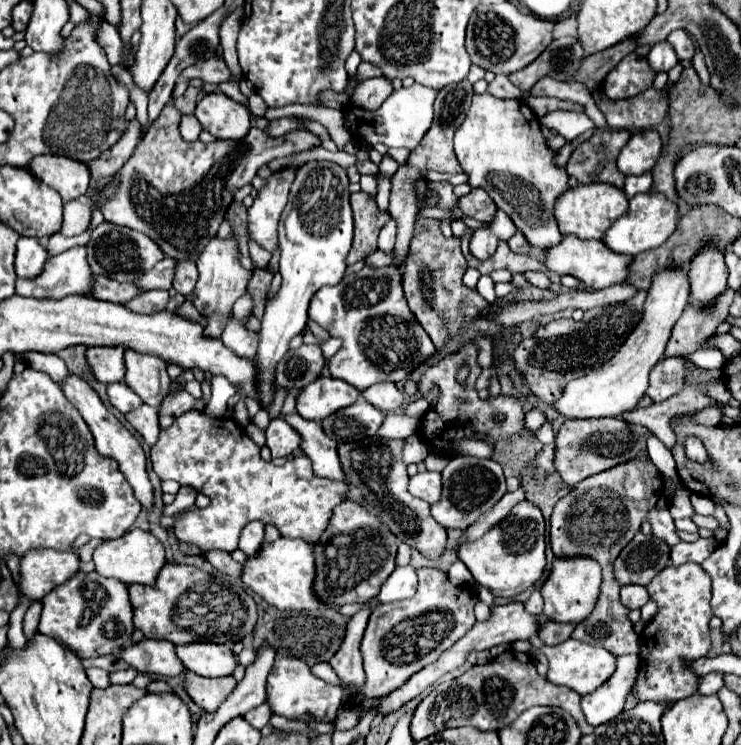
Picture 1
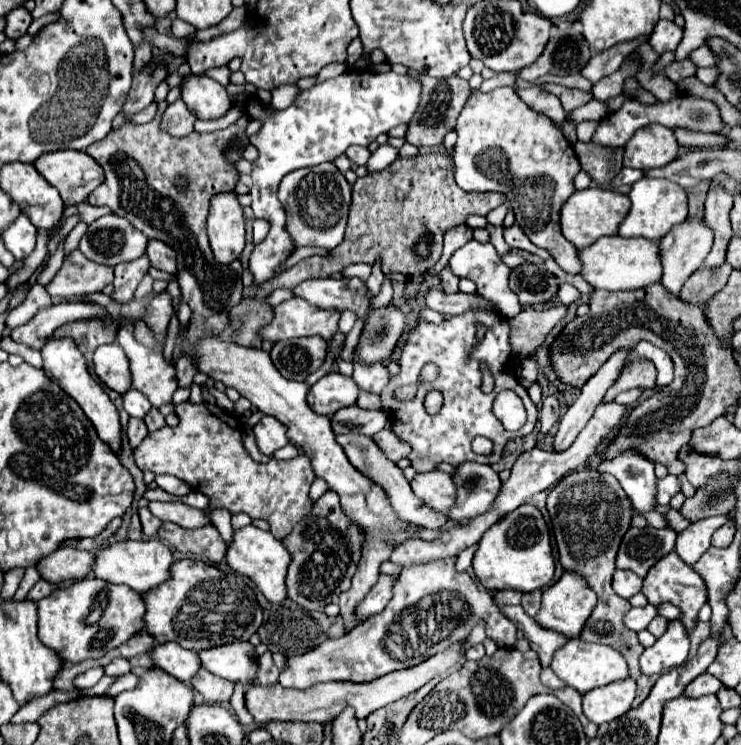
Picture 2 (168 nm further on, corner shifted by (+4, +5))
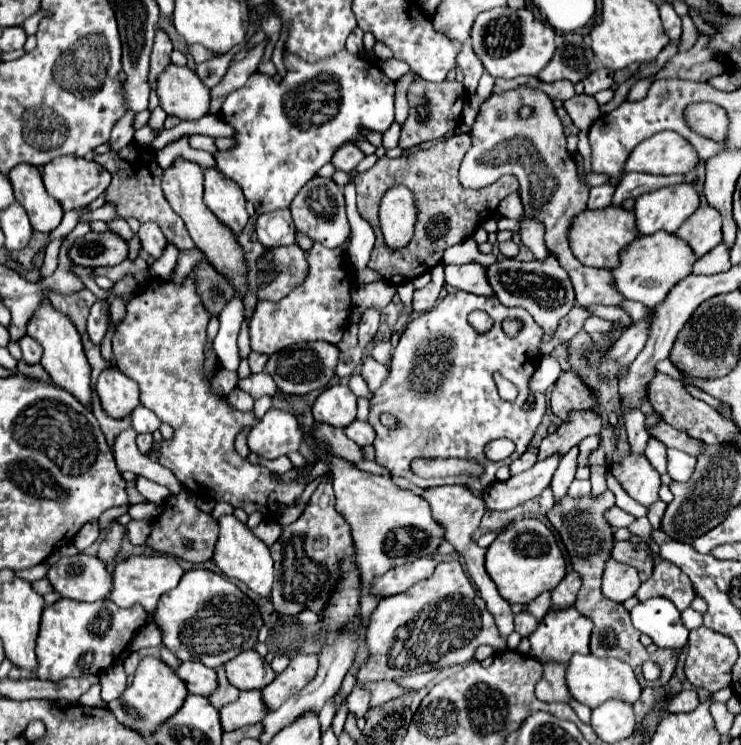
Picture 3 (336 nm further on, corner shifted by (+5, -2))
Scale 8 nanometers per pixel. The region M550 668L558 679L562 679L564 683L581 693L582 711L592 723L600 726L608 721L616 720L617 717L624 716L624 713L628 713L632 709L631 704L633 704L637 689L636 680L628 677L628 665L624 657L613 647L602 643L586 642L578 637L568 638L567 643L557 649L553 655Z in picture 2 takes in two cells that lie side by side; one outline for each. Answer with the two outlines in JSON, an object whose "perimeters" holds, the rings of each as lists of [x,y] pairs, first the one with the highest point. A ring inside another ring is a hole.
{"perimeters":[[[[578,637],[568,638],[567,643],[557,649],[550,668],[558,679],[577,689],[581,695],[612,681],[626,680],[628,677],[628,665],[617,650],[609,645],[586,642]]],[[[630,677],[597,687],[582,695],[582,711],[598,726],[614,721],[632,709],[636,689],[636,680]]]]}

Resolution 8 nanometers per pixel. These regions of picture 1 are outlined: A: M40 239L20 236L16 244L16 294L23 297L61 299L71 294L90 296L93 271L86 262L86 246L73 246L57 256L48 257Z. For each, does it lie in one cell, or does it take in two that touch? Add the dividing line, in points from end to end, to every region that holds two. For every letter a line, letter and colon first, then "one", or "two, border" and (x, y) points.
A: two, border (48, 257), (40, 272), (35, 276), (29, 278), (16, 277)

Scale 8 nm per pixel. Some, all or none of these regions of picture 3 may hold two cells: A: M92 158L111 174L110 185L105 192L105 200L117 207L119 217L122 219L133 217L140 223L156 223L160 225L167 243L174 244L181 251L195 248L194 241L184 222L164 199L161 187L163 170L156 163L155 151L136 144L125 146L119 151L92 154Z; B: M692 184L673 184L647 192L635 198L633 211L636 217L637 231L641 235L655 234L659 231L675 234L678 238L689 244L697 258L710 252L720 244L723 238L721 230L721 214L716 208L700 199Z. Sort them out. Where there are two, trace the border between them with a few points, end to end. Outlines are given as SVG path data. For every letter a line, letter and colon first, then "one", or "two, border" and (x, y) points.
A: one
B: two, border (702, 201), (677, 228), (675, 233)

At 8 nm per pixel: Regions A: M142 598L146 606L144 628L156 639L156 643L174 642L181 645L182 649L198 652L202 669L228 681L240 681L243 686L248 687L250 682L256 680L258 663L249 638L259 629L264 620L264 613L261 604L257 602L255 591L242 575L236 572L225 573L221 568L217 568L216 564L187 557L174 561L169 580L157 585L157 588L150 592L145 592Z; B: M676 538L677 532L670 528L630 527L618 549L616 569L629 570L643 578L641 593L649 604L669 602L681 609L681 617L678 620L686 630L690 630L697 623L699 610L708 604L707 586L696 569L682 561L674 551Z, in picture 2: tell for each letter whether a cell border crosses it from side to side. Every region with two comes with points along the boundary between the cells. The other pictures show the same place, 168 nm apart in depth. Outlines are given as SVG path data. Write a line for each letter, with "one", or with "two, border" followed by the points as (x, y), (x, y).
A: two, border (248, 642), (228, 642), (216, 647), (204, 648), (198, 652)
B: two, border (673, 550), (660, 558), (643, 578)

